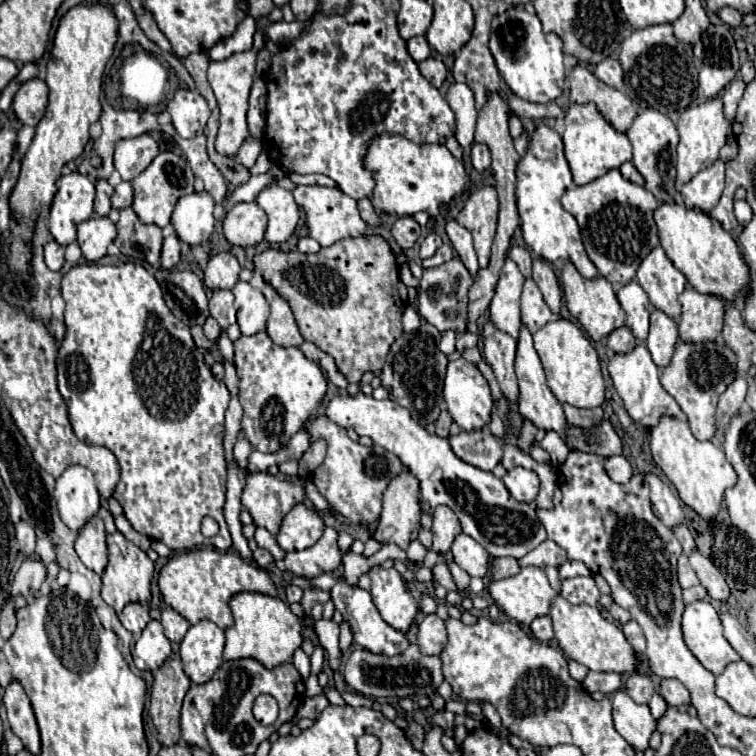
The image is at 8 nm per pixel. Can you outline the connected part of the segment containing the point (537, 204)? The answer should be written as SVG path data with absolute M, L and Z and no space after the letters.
M539 126L531 136L529 150L517 168L517 208L523 238L527 246L547 262L573 262L581 276L593 280L599 272L585 252L577 220L561 206L561 196L569 186L573 186L573 178L563 156L561 136L547 126Z

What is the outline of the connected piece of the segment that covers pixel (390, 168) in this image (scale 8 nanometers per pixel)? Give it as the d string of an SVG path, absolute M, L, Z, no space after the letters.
M381 134L369 142L365 160L365 168L375 178L373 188L373 208L377 214L397 214L397 216L411 216L415 212L427 212L429 216L439 216L445 212L445 204L449 204L457 194L465 190L465 168L463 162L457 160L443 144L413 144L413 140L401 134Z

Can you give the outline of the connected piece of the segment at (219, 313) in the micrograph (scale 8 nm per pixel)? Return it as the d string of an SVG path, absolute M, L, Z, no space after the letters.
M215 290L209 300L209 312L219 322L221 328L229 328L235 322L233 294L229 290Z

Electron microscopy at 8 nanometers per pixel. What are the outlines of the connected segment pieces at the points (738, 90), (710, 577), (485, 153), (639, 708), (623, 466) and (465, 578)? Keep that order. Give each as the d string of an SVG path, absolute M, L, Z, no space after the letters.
M735 78L723 92L723 104L725 104L725 118L729 122L734 122L735 120L735 108L739 106L741 102L741 96L745 92L745 82L741 78Z
M695 550L695 552L689 556L689 562L691 562L691 566L693 566L693 570L697 572L701 584L707 588L707 592L709 592L709 596L711 596L713 600L725 602L725 600L731 596L731 590L729 590L725 578L721 576L721 572L717 570L717 566L715 566L709 558L701 556L701 554Z
M475 143L471 148L471 162L477 172L485 172L491 168L491 153L485 144Z
M623 690L611 696L615 730L635 748L645 752L649 748L649 738L657 728L647 704L635 704Z
M611 456L611 458L605 458L605 472L609 474L609 478L611 478L613 482L619 482L619 484L629 482L631 476L633 476L631 464L629 464L623 456Z
M449 562L449 568L451 568L451 572L453 572L453 578L455 578L455 584L457 584L459 592L469 590L469 582L471 582L469 574L467 574L465 570L461 570L461 568L459 568L455 562Z

